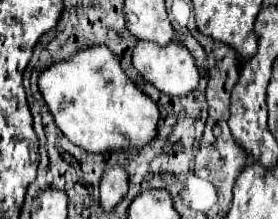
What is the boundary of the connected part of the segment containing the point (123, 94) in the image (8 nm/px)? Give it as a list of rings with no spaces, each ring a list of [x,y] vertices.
[[[87,48],[65,62],[53,64],[39,78],[39,90],[57,128],[89,154],[113,150],[143,150],[157,138],[159,108],[121,70],[119,58],[107,48]]]

